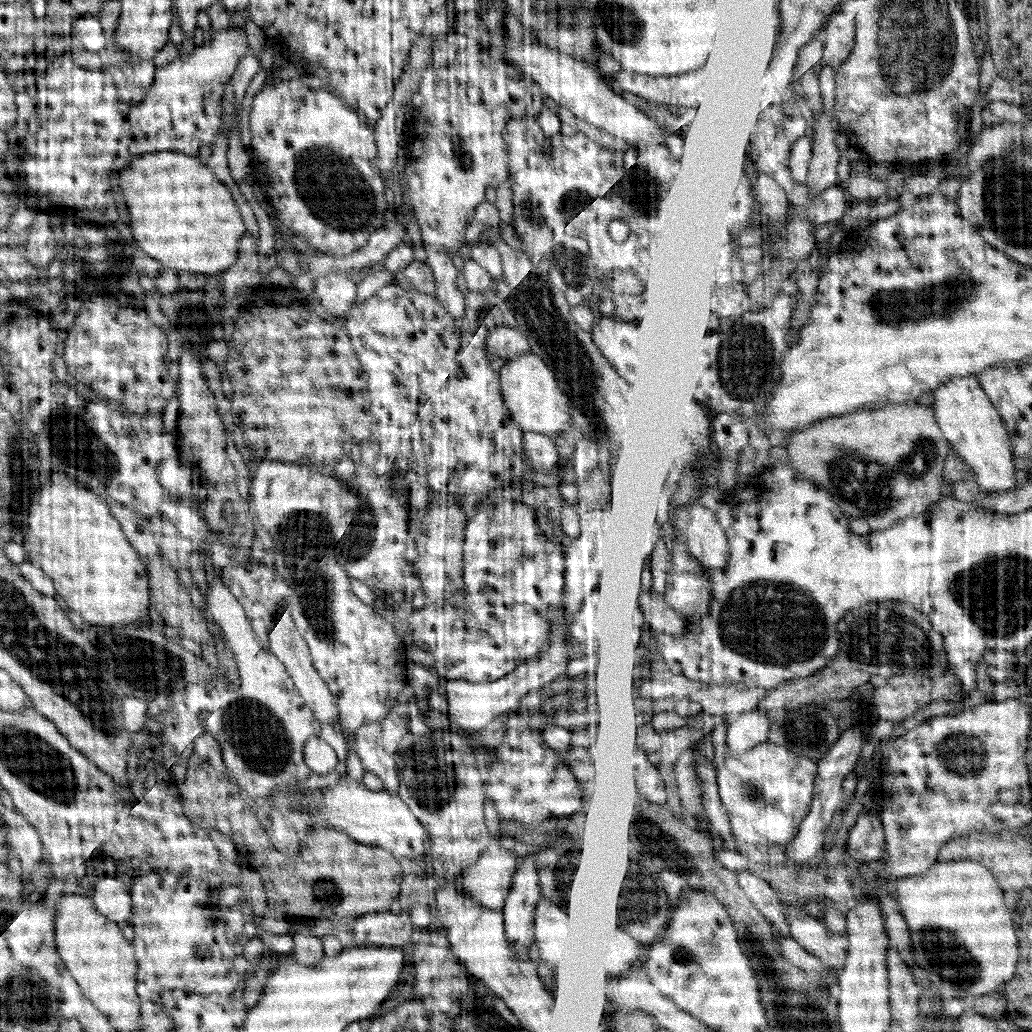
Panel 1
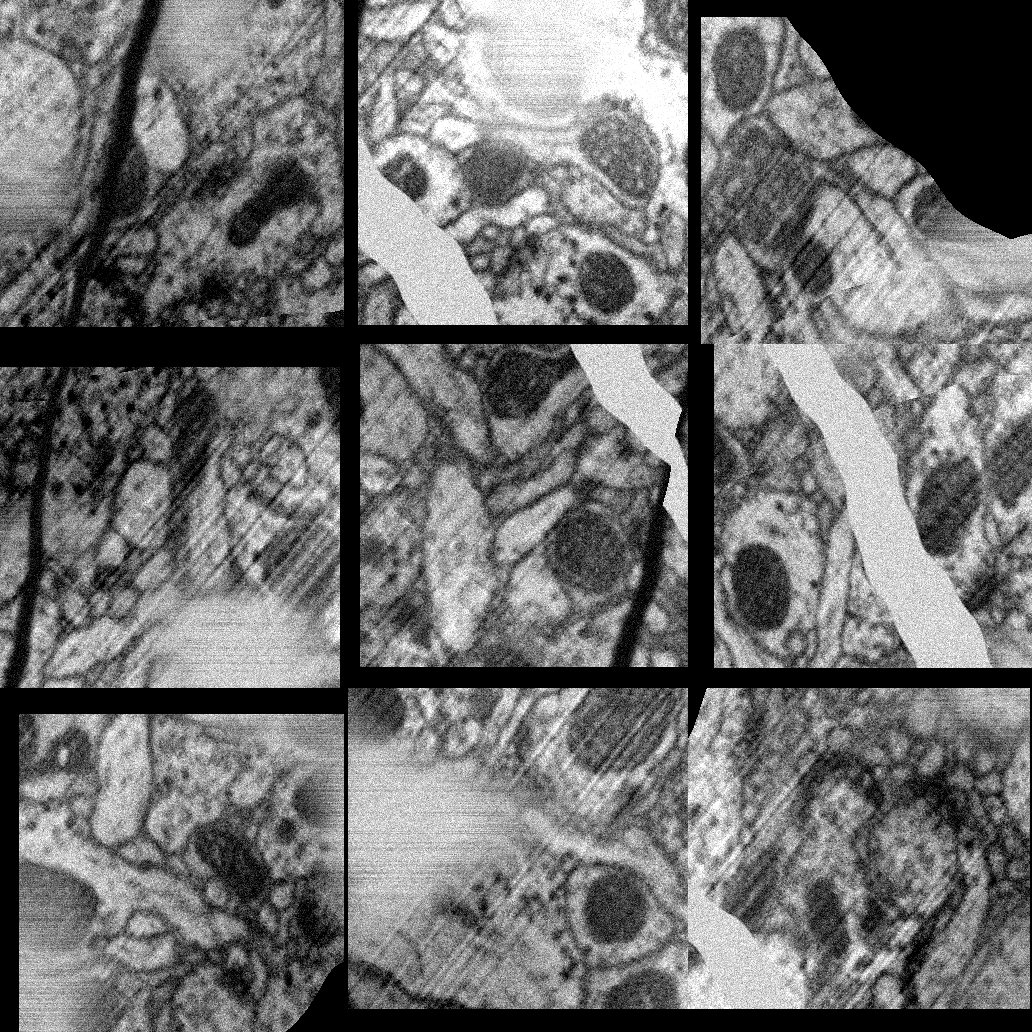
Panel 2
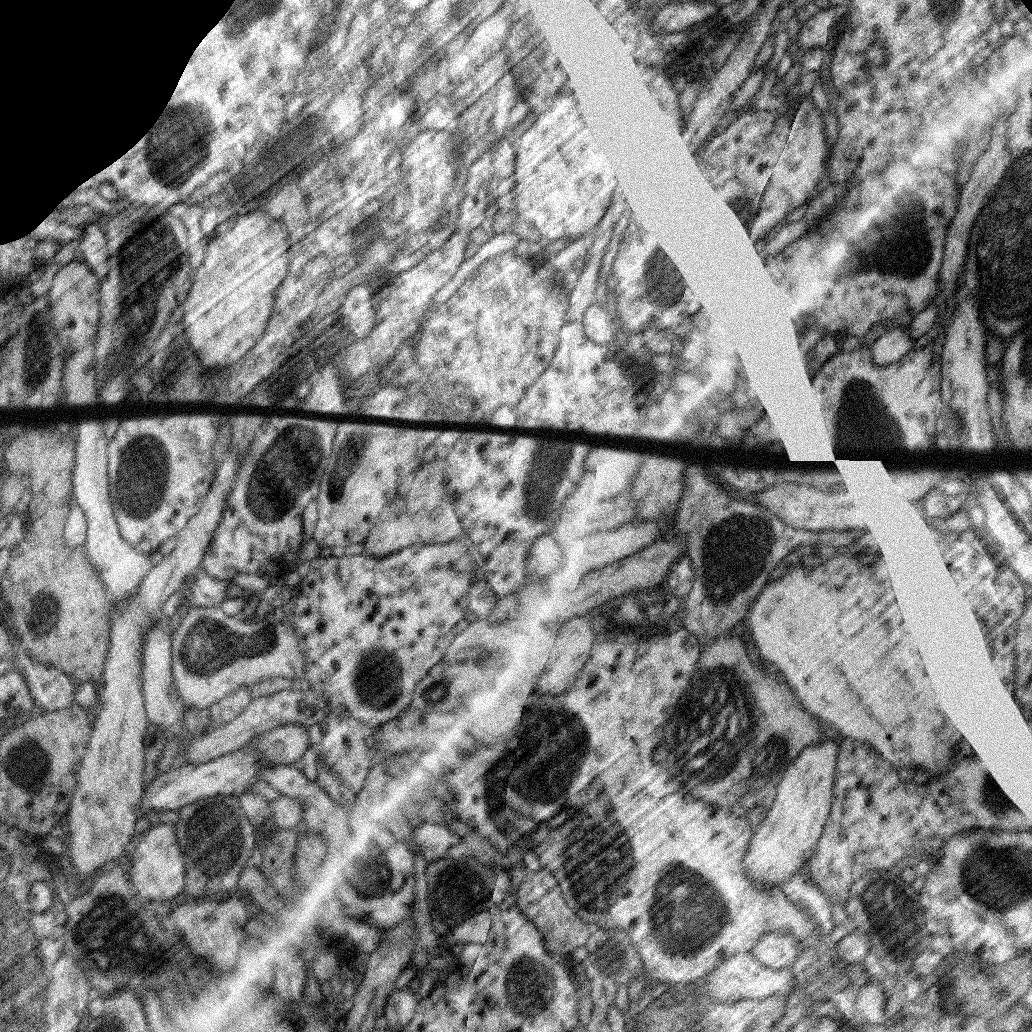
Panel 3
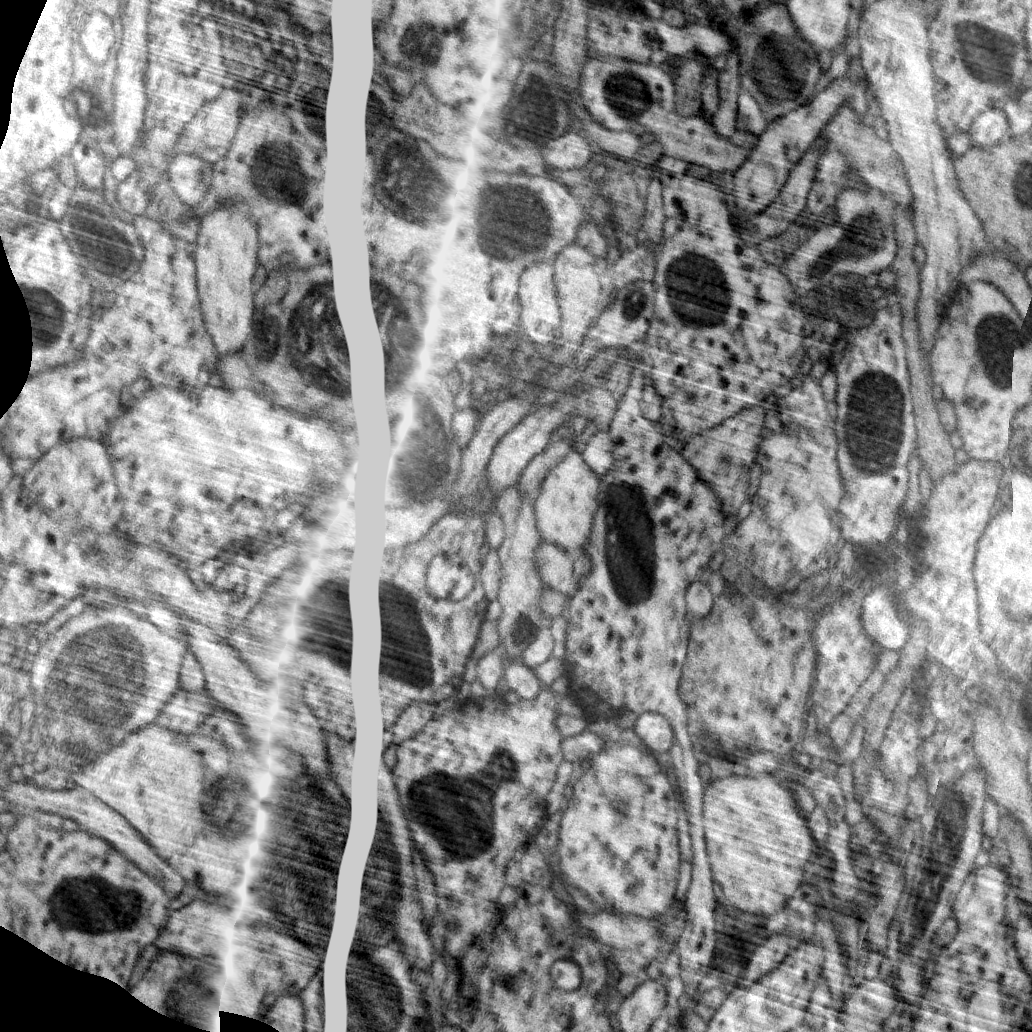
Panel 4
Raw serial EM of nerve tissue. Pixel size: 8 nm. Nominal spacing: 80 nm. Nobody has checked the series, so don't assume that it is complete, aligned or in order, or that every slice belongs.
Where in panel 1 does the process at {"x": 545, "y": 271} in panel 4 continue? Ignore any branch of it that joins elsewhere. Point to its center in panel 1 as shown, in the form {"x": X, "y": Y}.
{"x": 702, "y": 535}

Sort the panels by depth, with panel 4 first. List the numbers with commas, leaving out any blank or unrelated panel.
4, 3, 2, 1

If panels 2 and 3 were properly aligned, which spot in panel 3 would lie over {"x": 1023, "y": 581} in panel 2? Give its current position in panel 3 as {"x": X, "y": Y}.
{"x": 323, "y": 567}

